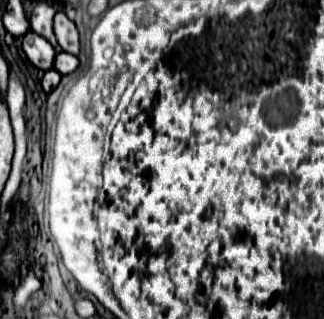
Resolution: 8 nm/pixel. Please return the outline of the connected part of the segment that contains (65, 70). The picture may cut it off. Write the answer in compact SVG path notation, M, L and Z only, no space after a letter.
M64 51L56 53L56 57L54 57L54 69L56 69L60 75L68 75L68 73L72 73L76 67L78 67L76 55L70 55L70 53L64 53Z

